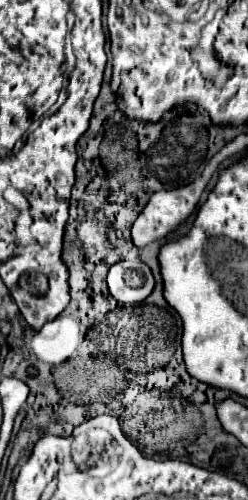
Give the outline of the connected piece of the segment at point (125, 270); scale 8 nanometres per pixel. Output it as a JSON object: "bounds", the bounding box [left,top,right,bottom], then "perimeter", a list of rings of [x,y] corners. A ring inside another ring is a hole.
{"bounds":[108,259,154,303],"perimeter":[[[124,259],[110,267],[108,287],[116,301],[120,303],[140,303],[154,289],[154,275],[150,267],[142,261]]]}

